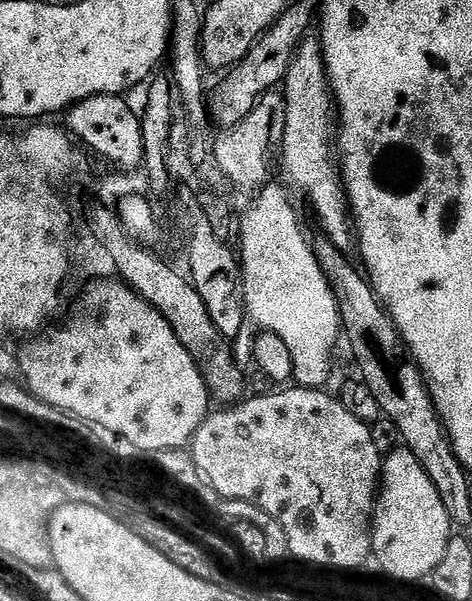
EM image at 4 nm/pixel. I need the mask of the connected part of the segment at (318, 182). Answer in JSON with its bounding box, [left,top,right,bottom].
[284,36,350,244]

